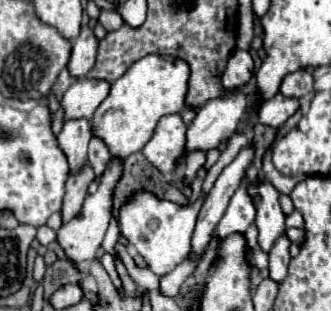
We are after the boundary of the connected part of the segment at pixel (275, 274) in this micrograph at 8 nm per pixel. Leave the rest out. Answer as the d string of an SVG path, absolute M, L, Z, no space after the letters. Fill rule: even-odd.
M281 236L275 242L275 248L269 252L269 278L277 284L281 284L287 276L287 266L289 266L289 238Z

